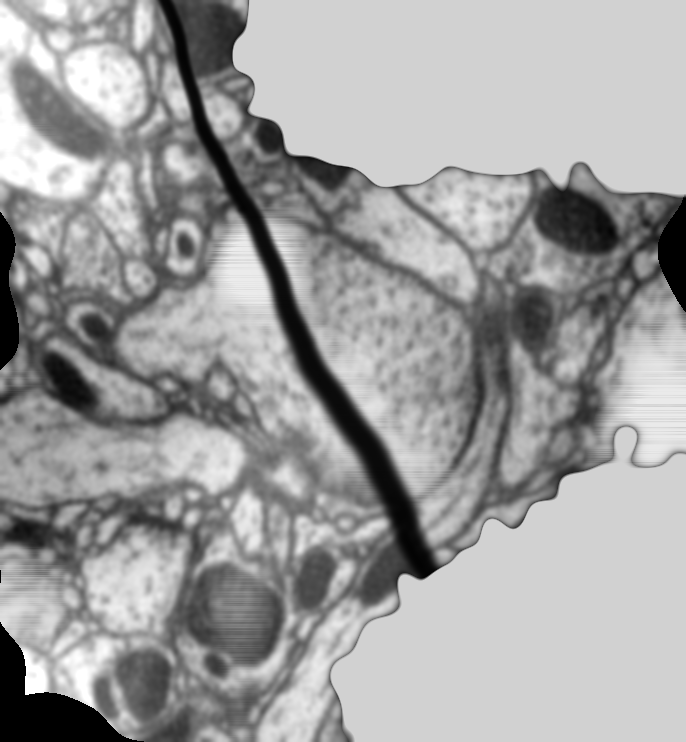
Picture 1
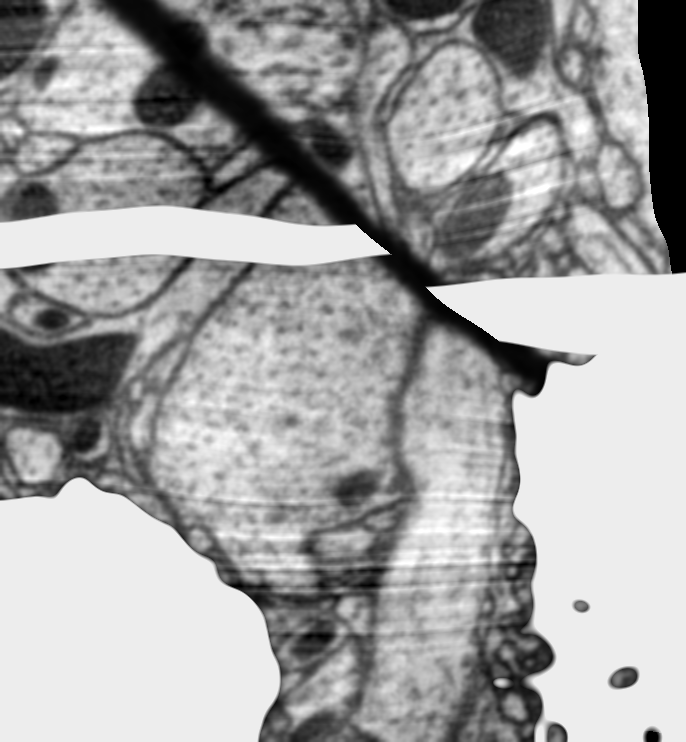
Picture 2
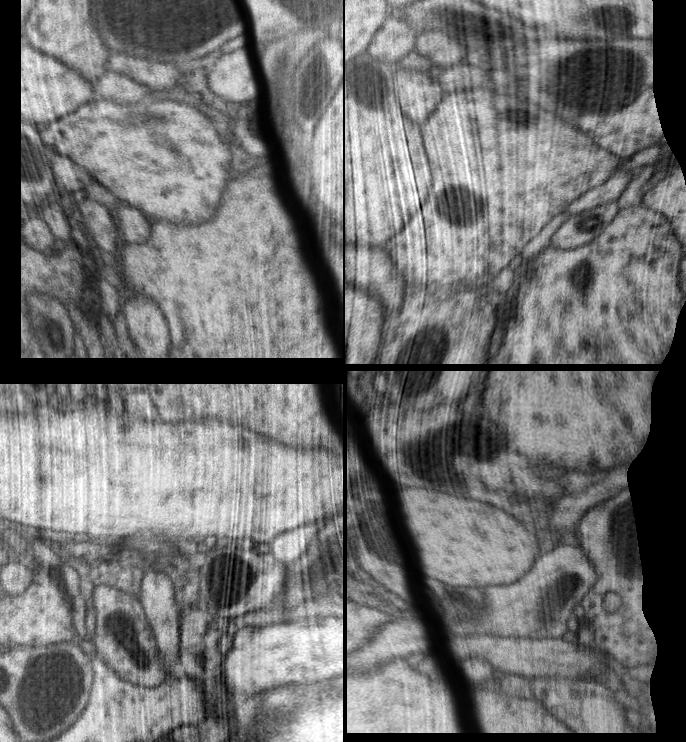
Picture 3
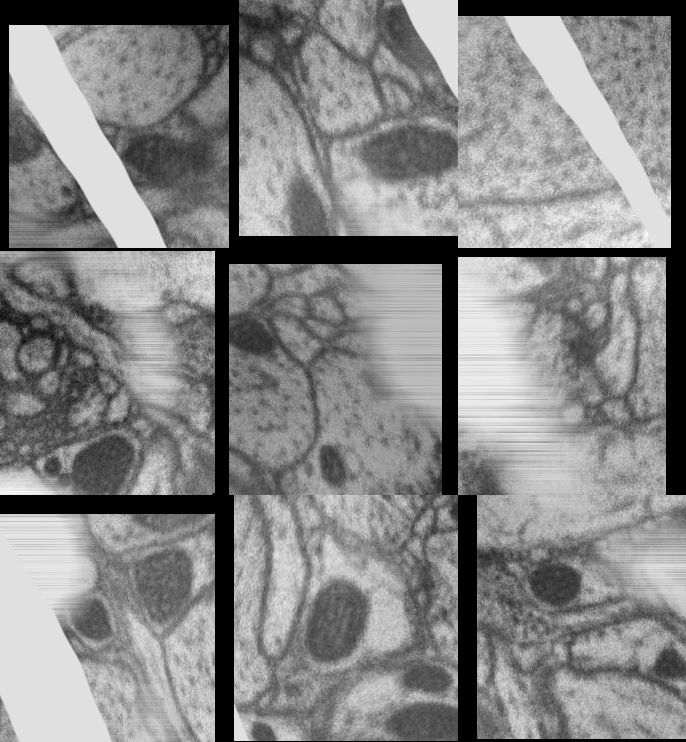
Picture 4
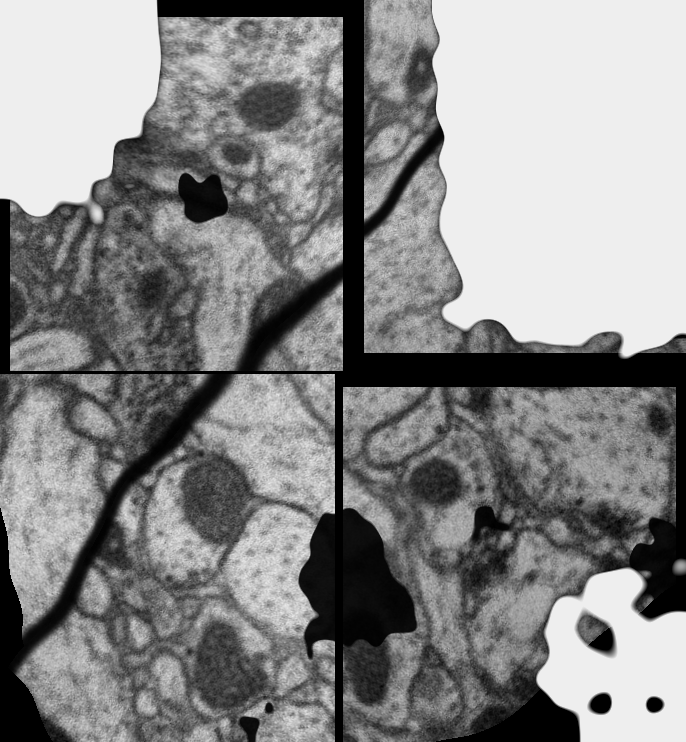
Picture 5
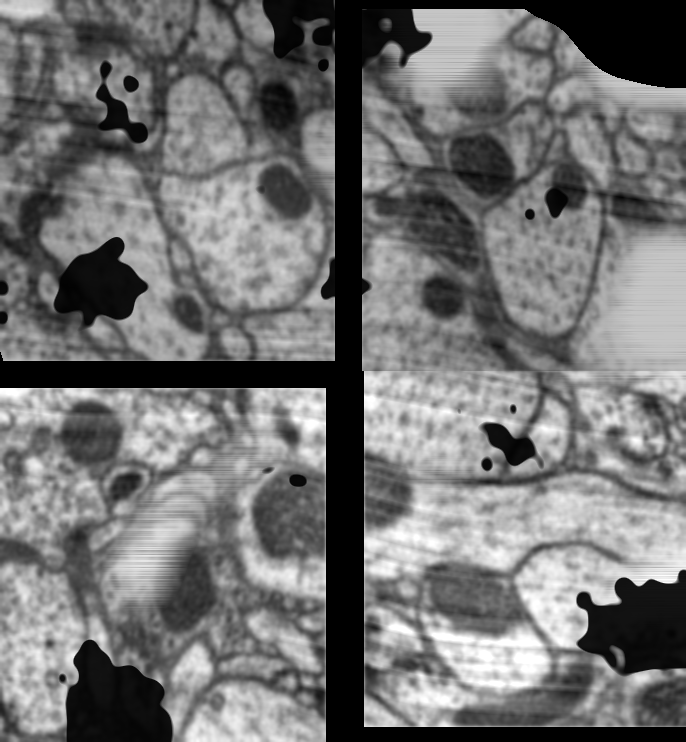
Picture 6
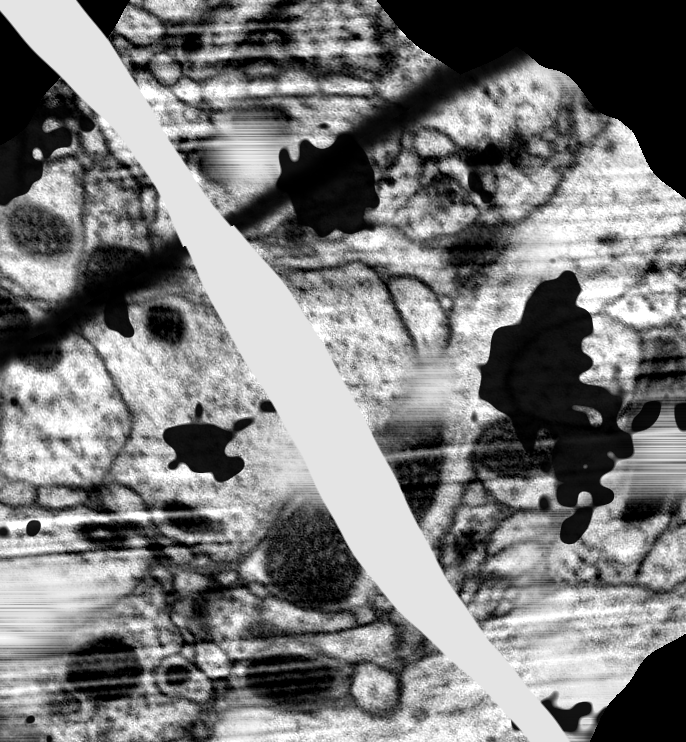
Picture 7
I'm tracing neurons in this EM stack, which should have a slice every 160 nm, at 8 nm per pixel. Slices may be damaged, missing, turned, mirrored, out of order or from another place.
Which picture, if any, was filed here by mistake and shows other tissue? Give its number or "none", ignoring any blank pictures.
none

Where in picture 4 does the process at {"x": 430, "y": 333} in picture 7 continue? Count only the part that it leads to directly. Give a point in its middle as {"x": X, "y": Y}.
{"x": 289, "y": 580}

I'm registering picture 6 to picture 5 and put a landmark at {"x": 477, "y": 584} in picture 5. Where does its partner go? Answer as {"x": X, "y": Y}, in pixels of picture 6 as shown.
{"x": 685, "y": 458}

